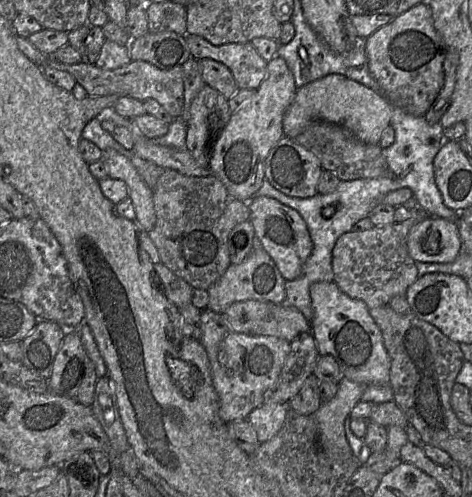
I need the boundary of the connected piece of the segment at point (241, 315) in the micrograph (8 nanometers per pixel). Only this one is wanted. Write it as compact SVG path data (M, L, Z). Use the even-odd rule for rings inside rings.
M267 301L234 302L222 315L233 331L247 335L275 336L291 343L301 334L311 332L310 322L298 309Z

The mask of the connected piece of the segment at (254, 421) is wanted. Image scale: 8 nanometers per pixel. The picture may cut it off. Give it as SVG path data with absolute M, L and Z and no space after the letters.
M263 403L249 414L247 421L260 443L270 440L280 431L289 408L289 403Z

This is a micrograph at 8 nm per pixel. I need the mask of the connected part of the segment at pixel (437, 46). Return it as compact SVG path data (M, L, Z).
M427 2L408 9L364 39L365 53L371 75L379 84L382 95L392 106L409 114L424 116L435 101L444 82L443 63L447 49L434 26L432 10Z

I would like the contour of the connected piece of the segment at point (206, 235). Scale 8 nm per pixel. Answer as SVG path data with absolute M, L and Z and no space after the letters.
M166 169L153 188L156 223L148 232L161 262L194 289L208 290L231 265L228 237L239 223L249 220L247 202L233 197L214 175L187 176Z

